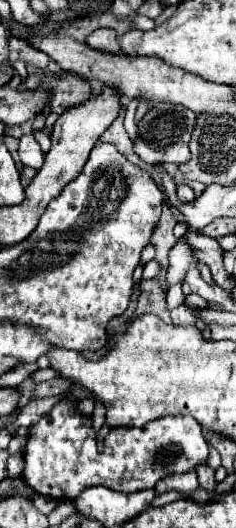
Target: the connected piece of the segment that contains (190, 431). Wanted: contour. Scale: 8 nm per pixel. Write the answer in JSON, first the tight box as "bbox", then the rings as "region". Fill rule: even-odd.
{"bbox":[22,401,208,499],"region":[[[60,401],[30,427],[22,479],[44,497],[74,499],[80,491],[94,485],[122,493],[152,489],[160,477],[192,471],[208,457],[208,441],[202,427],[190,415],[166,415],[148,421],[144,427],[110,429],[102,449],[98,449],[92,417],[82,415],[76,405],[76,401]]]}

